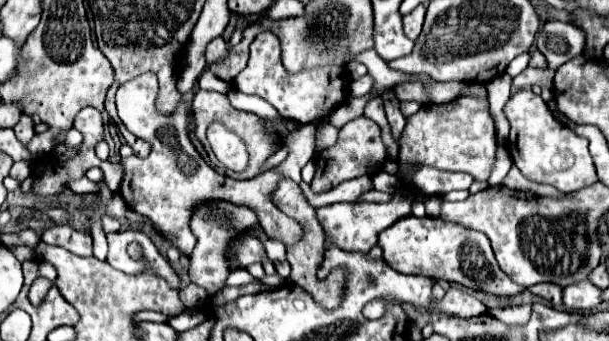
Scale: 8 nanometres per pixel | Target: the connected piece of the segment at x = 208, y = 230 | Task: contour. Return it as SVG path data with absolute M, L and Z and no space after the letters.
M211 201L211 203L199 203L199 207L195 207L189 225L193 235L197 237L197 247L191 255L189 277L195 285L203 287L209 295L215 295L225 287L225 281L231 273L231 263L227 263L227 243L231 243L235 235L243 235L243 231L249 231L255 225L259 225L259 219L255 211L251 211L249 207L227 203L227 201Z

